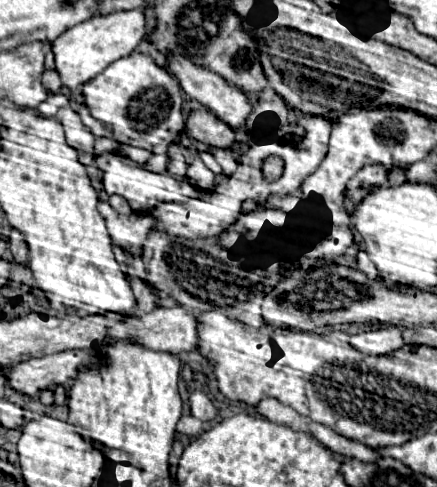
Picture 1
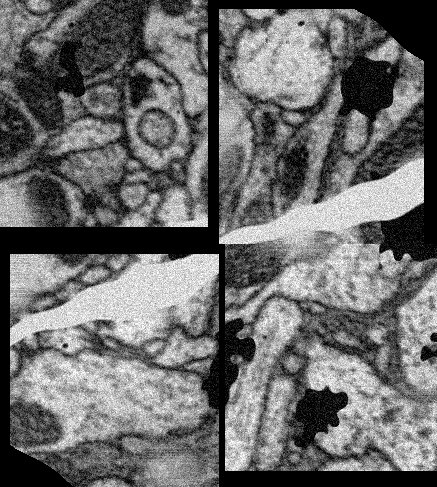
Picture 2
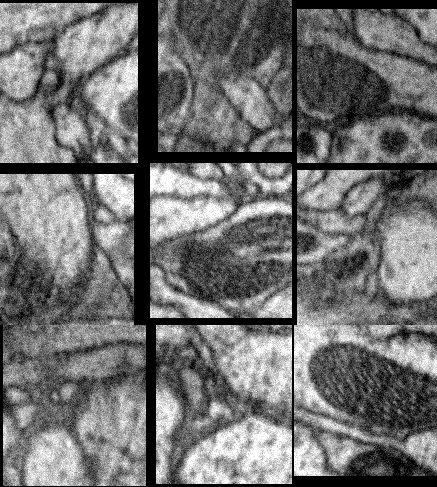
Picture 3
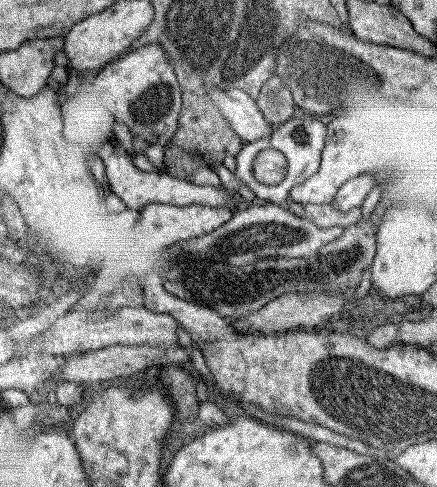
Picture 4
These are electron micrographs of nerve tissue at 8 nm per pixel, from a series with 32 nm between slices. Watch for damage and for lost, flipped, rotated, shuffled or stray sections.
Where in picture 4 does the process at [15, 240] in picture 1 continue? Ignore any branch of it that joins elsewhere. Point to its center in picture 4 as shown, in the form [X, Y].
[13, 218]

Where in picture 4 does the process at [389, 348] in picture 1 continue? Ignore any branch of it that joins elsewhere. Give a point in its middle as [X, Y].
[386, 336]

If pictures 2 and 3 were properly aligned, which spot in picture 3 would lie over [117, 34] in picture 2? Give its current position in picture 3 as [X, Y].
[342, 99]

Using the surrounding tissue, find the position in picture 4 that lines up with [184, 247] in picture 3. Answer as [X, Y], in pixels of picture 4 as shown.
[180, 254]

